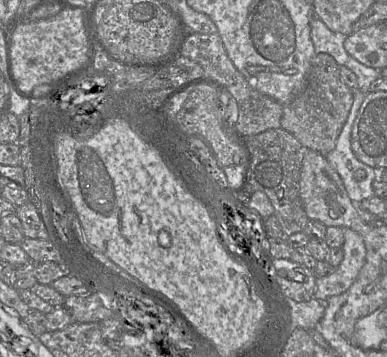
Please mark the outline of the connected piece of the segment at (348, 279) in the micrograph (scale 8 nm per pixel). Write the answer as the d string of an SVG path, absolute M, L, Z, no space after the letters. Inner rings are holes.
M343 228L343 233L341 263L329 276L316 278L313 298L320 301L347 291L365 263L366 247L362 237L350 228Z

